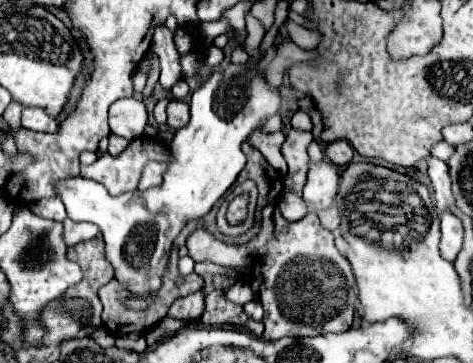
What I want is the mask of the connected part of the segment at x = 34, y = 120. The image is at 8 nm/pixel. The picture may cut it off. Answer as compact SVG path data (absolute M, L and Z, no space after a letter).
M23 108L21 114L21 126L35 130L35 132L55 132L57 130L57 120L47 116L45 110L39 108Z

